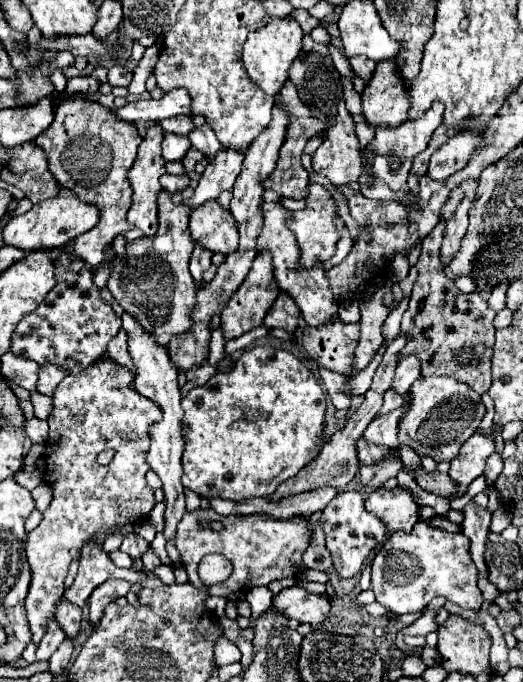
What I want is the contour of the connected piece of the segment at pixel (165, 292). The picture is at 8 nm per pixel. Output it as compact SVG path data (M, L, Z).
M160 192L158 210L160 226L156 234L126 244L126 254L112 268L106 286L114 300L142 326L142 330L152 334L156 344L168 348L168 342L174 336L190 330L190 314L196 306L196 284L188 272L188 260L194 248L188 228L192 210L174 204L168 192Z

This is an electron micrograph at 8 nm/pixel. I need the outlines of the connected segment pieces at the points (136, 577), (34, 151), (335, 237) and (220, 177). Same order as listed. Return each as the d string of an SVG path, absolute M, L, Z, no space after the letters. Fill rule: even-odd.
M94 542L84 544L78 576L76 576L74 584L64 592L64 596L70 598L72 604L84 608L92 590L96 586L100 586L102 582L106 582L108 578L120 578L120 580L128 580L130 584L136 584L136 582L146 580L146 574L116 568L112 564L112 560L108 558L108 554L104 552L104 548L100 548L100 544L94 544Z
M28 142L16 148L6 148L6 160L12 158L5 165L9 171L5 174L13 174L14 165L14 186L24 192L26 198L30 198L34 204L54 198L60 192L60 184L48 170L46 154L40 146ZM14 156L14 164L13 158Z
M310 184L310 196L306 200L306 208L294 212L294 218L288 222L288 228L292 228L292 232L298 236L298 244L302 250L300 264L304 264L304 268L312 268L318 262L332 258L332 254L336 252L336 242L340 240L340 234L336 232L334 224L336 216L338 216L338 206L330 196L330 192L320 184Z
M222 148L202 172L202 178L198 182L198 188L194 190L194 196L184 200L184 204L188 208L198 208L208 198L218 198L220 192L232 190L232 184L240 174L244 158L246 156L242 152L236 152L234 148Z

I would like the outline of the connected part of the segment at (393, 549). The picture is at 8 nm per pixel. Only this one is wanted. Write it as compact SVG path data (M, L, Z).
M420 520L412 528L412 532L390 534L390 538L384 542L384 546L380 548L380 552L376 554L376 558L372 562L372 592L376 594L376 602L390 608L394 614L410 614L410 612L424 610L432 598L444 596L446 600L456 602L462 608L480 610L484 598L476 586L478 570L472 564L472 558L468 556L468 544L470 544L470 540L464 534L446 532L442 528L428 524L426 520Z

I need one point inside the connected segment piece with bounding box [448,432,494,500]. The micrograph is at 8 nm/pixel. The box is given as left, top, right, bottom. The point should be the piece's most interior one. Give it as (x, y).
(469, 464)

